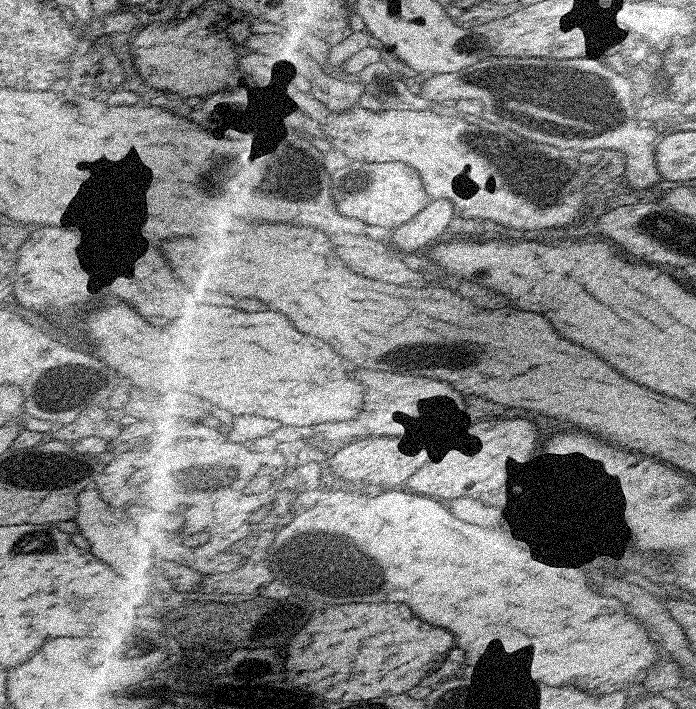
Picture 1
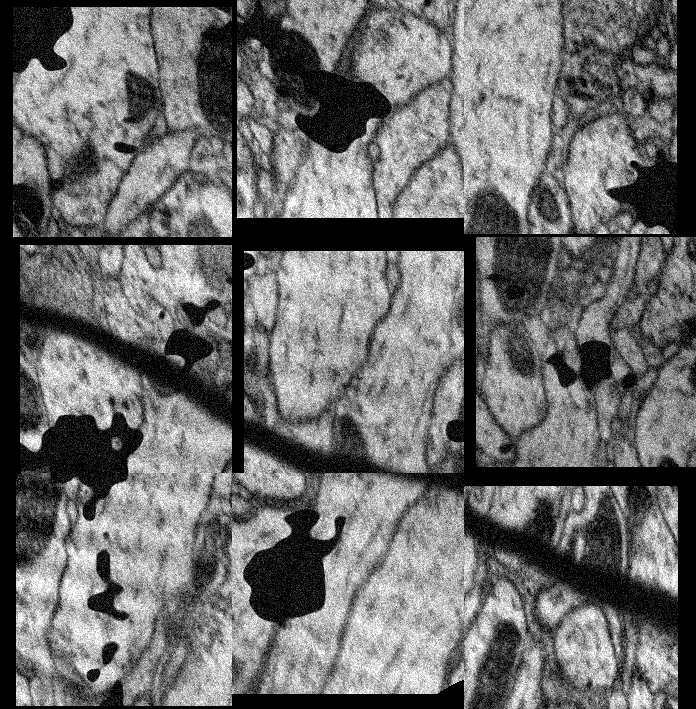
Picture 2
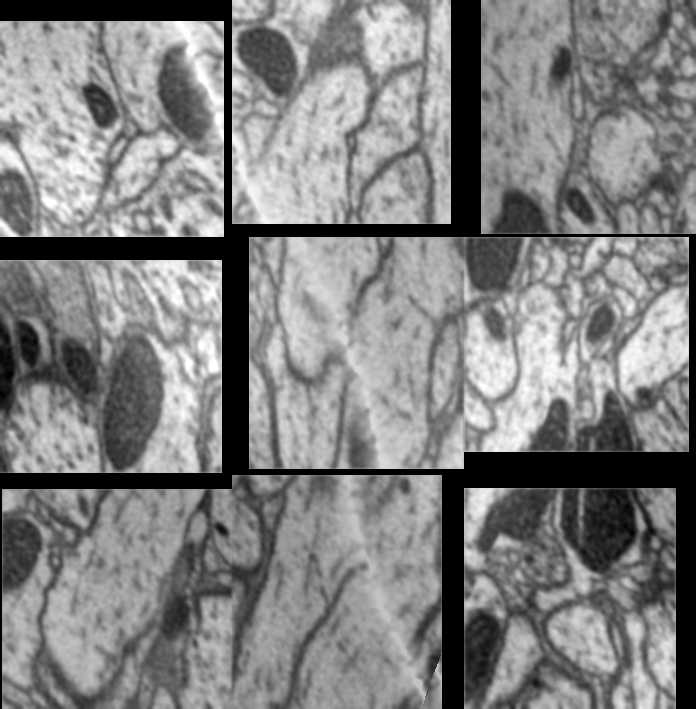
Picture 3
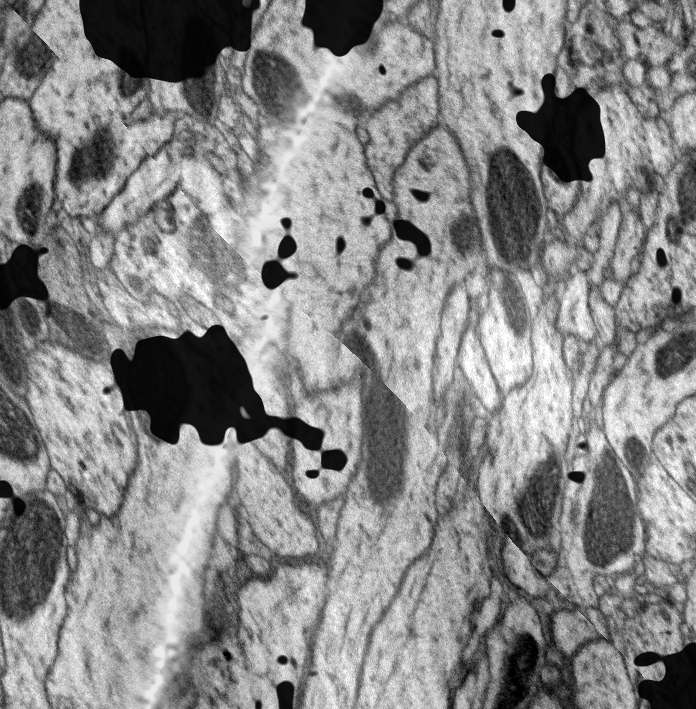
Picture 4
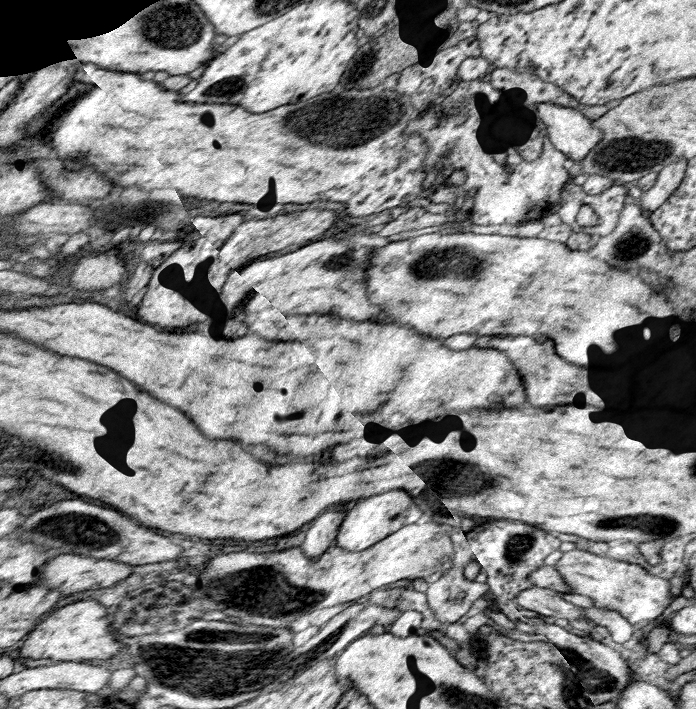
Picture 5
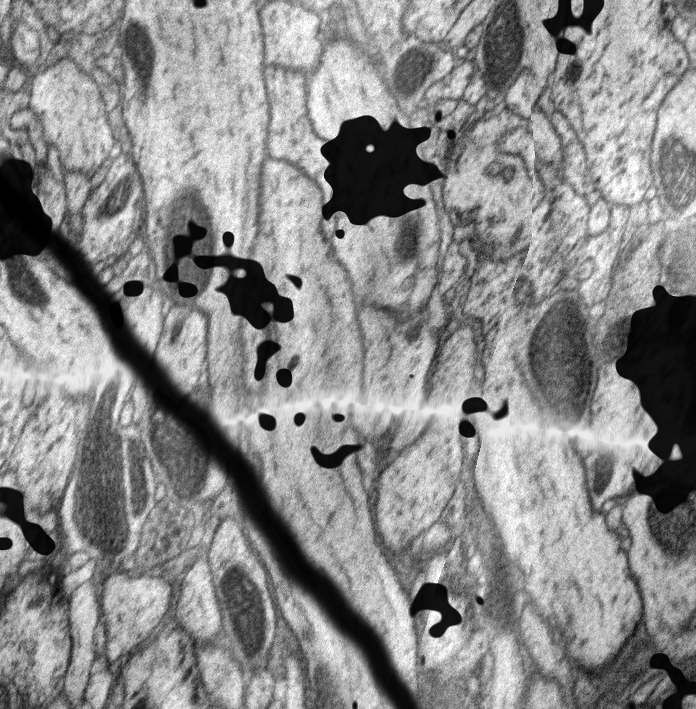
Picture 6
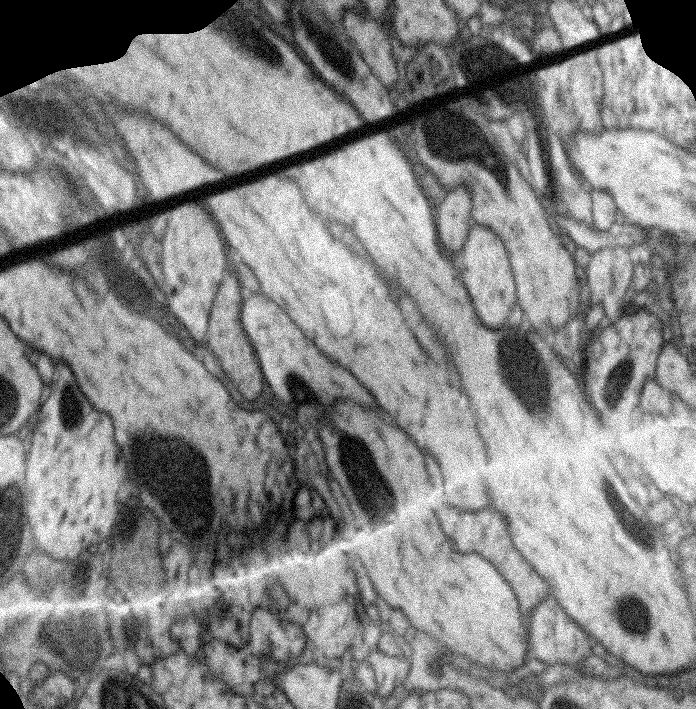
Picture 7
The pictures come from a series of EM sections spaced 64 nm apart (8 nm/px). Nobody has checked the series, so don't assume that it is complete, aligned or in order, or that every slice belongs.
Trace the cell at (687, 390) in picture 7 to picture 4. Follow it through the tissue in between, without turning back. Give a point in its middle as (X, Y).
(629, 244)

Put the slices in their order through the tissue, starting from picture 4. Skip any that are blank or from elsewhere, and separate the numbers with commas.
4, 2, 1, 3, 6, 5, 7

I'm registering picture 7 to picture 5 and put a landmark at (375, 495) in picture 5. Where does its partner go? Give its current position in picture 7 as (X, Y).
(470, 295)

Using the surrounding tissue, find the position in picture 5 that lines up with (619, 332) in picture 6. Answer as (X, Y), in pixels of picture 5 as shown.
(362, 69)

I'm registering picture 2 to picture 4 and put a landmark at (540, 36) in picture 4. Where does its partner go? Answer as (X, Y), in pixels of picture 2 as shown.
(541, 67)

